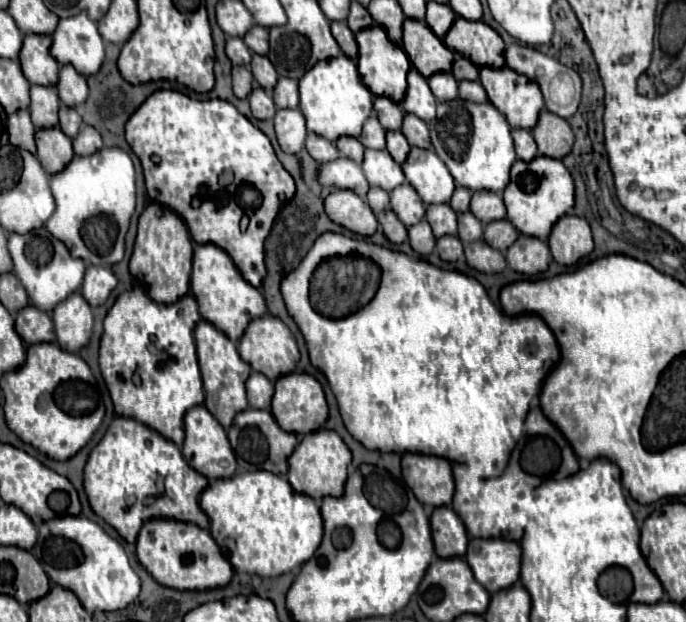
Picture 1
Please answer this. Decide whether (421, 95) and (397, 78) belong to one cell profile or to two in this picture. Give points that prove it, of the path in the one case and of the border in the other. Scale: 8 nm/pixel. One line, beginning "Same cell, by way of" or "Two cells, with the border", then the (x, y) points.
Two cells, with the border (400, 104), (403, 102), (403, 99), (405, 98), (407, 92), (407, 75), (409, 74), (409, 71), (412, 68)

